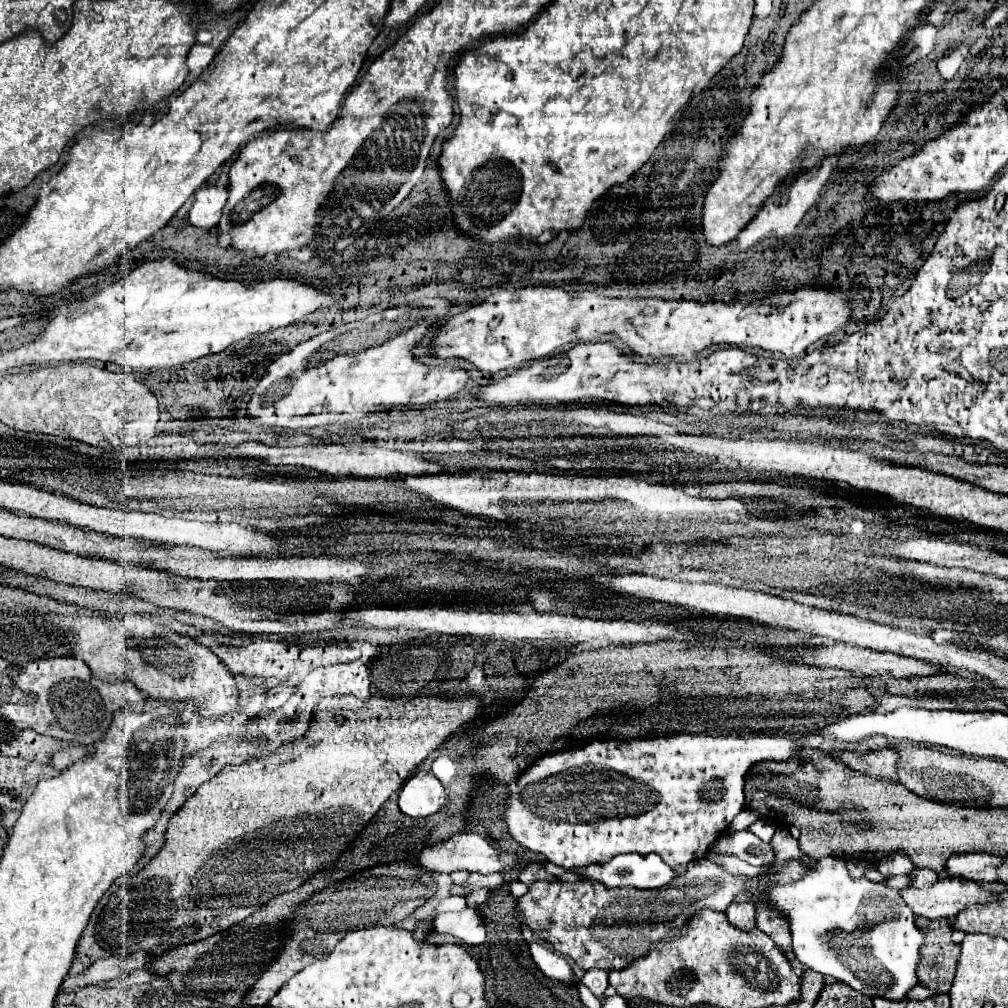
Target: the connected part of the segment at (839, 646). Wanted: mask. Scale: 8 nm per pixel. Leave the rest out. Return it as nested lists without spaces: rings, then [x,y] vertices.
[[[834,642],[822,648],[814,648],[814,650],[790,650],[790,654],[804,654],[804,662],[806,664],[820,664],[820,666],[834,666],[834,668],[844,668],[844,670],[852,670],[858,676],[880,676],[884,672],[894,674],[894,678],[898,680],[908,680],[914,676],[942,676],[946,674],[944,666],[932,664],[932,662],[924,662],[918,658],[902,658],[900,654],[892,654],[892,652],[876,652],[870,648],[856,648],[856,646],[848,646],[844,642]]]

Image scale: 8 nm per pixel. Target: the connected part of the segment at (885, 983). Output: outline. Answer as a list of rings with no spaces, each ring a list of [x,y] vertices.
[[[826,856],[810,864],[806,874],[790,884],[770,884],[764,888],[764,900],[770,908],[788,918],[792,952],[796,960],[824,976],[832,976],[866,996],[882,996],[886,1000],[904,1000],[906,992],[918,984],[916,964],[922,946],[922,934],[914,922],[914,912],[898,896],[896,890],[884,884],[870,882],[864,876],[854,878],[846,868],[846,860]]]

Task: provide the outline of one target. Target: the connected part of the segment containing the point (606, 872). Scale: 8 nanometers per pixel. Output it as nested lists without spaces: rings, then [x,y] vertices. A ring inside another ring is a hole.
[[[622,854],[606,864],[590,864],[586,868],[572,868],[584,880],[598,880],[610,888],[660,888],[674,878],[674,870],[662,862],[658,854]]]

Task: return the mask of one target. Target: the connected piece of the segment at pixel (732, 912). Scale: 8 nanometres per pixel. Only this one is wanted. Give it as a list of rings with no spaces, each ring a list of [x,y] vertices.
[[[733,902],[728,906],[728,910],[726,910],[726,916],[728,916],[728,920],[734,924],[734,926],[738,926],[738,928],[742,928],[742,930],[752,930],[754,926],[756,926],[756,908],[751,903],[743,902]]]

